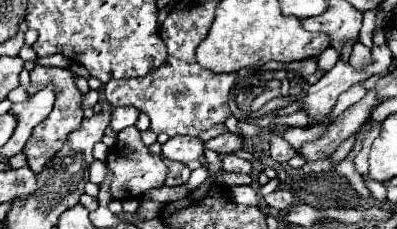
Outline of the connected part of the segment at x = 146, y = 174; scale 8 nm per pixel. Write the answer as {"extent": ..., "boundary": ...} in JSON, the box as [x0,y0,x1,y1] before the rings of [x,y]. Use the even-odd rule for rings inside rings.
{"extent":[106,127,168,201],"boundary":[[[128,127],[122,129],[118,133],[116,145],[110,149],[108,157],[106,157],[106,165],[112,171],[112,183],[110,183],[110,193],[114,199],[122,201],[122,199],[136,199],[142,197],[148,189],[154,187],[162,187],[168,167],[164,165],[160,155],[152,155],[148,151],[148,147],[142,143],[140,139],[140,131],[136,127]]]}

